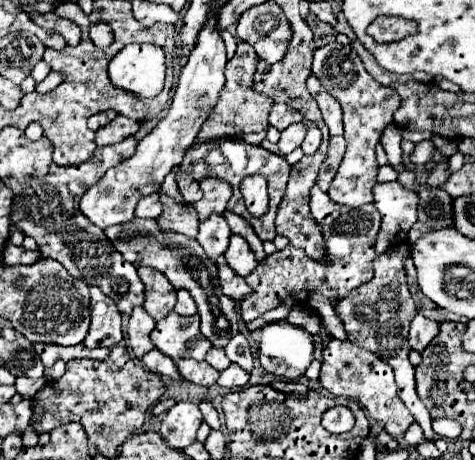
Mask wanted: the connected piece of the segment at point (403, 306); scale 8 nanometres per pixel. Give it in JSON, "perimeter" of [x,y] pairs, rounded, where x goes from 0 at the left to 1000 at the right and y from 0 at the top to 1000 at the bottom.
{"perimeter":[[[844,530],[827,557],[802,552],[794,561],[794,570],[789,570],[785,609],[777,609],[773,617],[747,626],[735,643],[709,652],[701,661],[701,670],[705,670],[714,696],[726,709],[731,735],[739,743],[747,743],[752,752],[789,765],[802,783],[811,783],[827,800],[832,830],[836,830],[836,852],[840,852],[844,870],[853,874],[861,896],[874,904],[874,913],[886,922],[886,930],[895,939],[895,952],[907,957],[912,943],[916,943],[912,930],[907,930],[907,900],[878,861],[874,800],[861,787],[865,752],[857,743],[857,726],[861,726],[861,704],[878,683],[878,665],[874,665],[869,648],[865,648],[865,635],[861,635],[857,609],[853,609],[848,565],[857,557],[861,557],[861,535],[857,530]]]}

